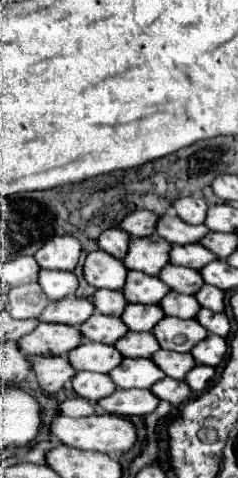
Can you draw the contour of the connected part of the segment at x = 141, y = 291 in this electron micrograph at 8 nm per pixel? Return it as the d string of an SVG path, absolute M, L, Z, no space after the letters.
M129 272L123 286L123 296L129 304L157 304L169 288L159 278L145 276L143 272Z

